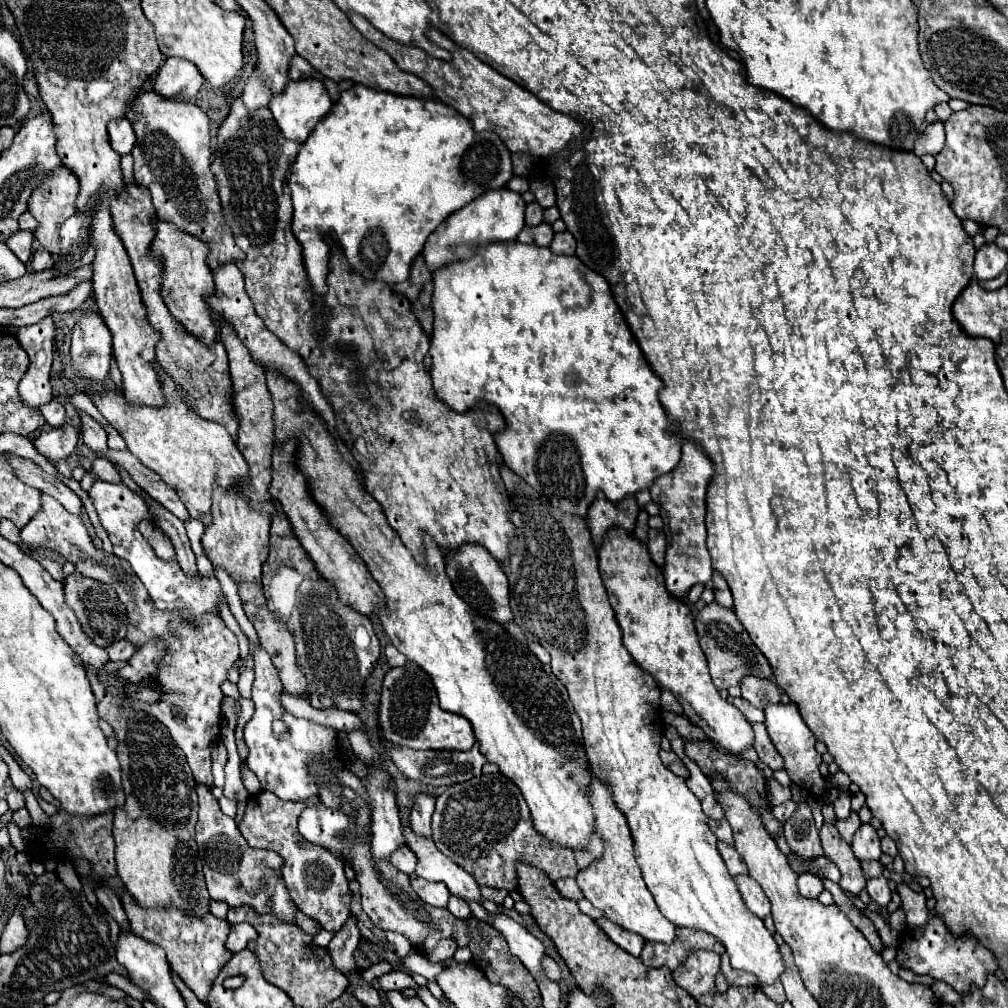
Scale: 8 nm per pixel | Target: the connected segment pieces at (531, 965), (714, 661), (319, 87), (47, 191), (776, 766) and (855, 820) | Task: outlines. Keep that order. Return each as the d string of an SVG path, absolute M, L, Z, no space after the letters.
M492 914L494 928L506 936L506 942L510 944L510 952L528 968L528 972L534 976L536 982L540 982L542 976L546 976L546 970L542 966L542 960L546 958L544 944L530 934L522 924L514 922L512 918L504 914Z
M712 602L706 604L696 620L696 632L700 638L700 646L708 658L708 666L710 666L710 676L714 680L714 686L724 690L730 686L738 686L742 682L744 676L758 676L758 678L770 678L772 676L772 668L768 664L768 660L764 658L764 654L752 644L750 636L746 634L744 640L744 626L740 624L740 620L736 618L736 614L728 608L722 608L720 604Z
M310 78L310 80L296 80L296 82L290 82L286 92L282 92L282 96L274 96L270 100L270 112L282 132L282 136L286 140L294 140L294 142L304 142L310 132L314 130L314 126L318 124L318 120L322 120L328 110L330 110L332 102L330 102L330 96L324 88L324 84L316 78Z
M58 168L42 188L36 188L30 196L30 212L38 220L38 228L34 230L42 248L50 254L60 252L60 224L76 212L76 196L78 196L78 178L70 176L66 168Z
M752 724L754 728L754 734L756 734L756 742L754 742L754 750L758 752L760 760L770 766L772 770L784 770L784 760L782 756L778 754L778 750L774 748L768 732L766 732L766 726L764 724Z
M852 812L848 820L836 820L836 828L838 828L840 836L842 836L846 842L852 842L852 836L854 836L854 832L860 828L860 824L862 824L862 822L860 822L860 818L858 818L856 812Z

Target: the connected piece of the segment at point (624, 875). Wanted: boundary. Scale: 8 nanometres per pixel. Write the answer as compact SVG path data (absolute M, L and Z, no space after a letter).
M598 778L590 786L590 802L594 806L596 832L604 836L606 848L604 848L604 854L600 860L592 862L586 870L578 872L578 876L576 876L576 884L580 886L584 898L588 898L594 908L602 910L602 914L606 918L610 918L614 924L640 934L646 942L664 942L664 944L674 942L678 936L676 926L666 916L662 916L662 912L658 910L658 906L644 882L642 870L636 862L634 840L630 834L628 822L622 814L616 812L616 806L610 800L610 790Z

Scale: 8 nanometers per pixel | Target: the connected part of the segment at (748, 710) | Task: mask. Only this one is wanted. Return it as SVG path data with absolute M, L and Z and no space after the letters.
M728 698L744 716L748 722L764 722L764 710L752 706L750 702L746 702L744 698Z

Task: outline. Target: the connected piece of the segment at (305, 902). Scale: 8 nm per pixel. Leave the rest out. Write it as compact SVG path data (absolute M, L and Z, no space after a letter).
M262 790L248 798L244 818L238 826L242 836L248 840L252 848L274 850L284 858L282 876L300 912L314 918L324 930L338 932L346 924L346 920L354 916L350 912L352 892L348 890L344 862L338 860L334 854L326 852L324 848L318 848L316 844L310 844L308 840L302 838L302 834L298 832L298 818L304 808L306 808L304 802L284 802L272 792Z

